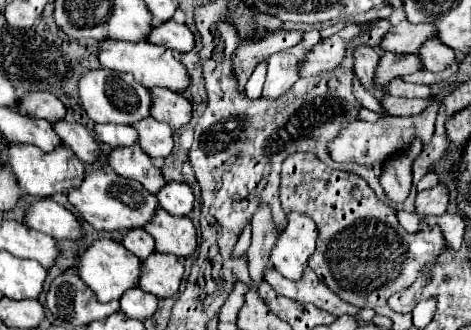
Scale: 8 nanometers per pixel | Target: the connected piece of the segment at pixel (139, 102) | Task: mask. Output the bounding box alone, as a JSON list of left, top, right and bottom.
[78,69,152,125]

